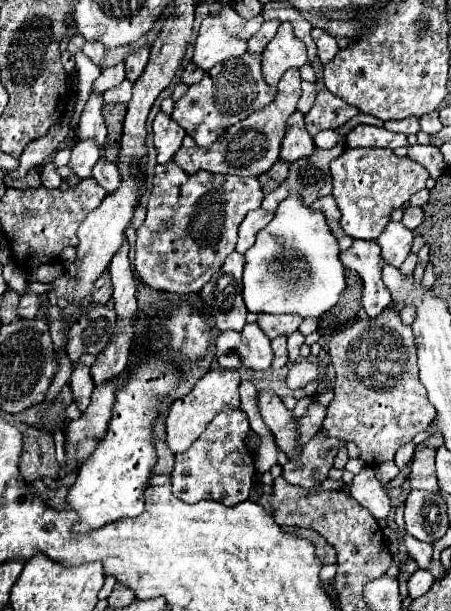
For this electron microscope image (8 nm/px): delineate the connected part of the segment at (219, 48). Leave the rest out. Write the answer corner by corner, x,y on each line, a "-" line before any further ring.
209,16
201,22
193,48
193,62
207,72
215,64
225,62
231,56
241,56
245,50
247,50
245,40
227,34
221,18

